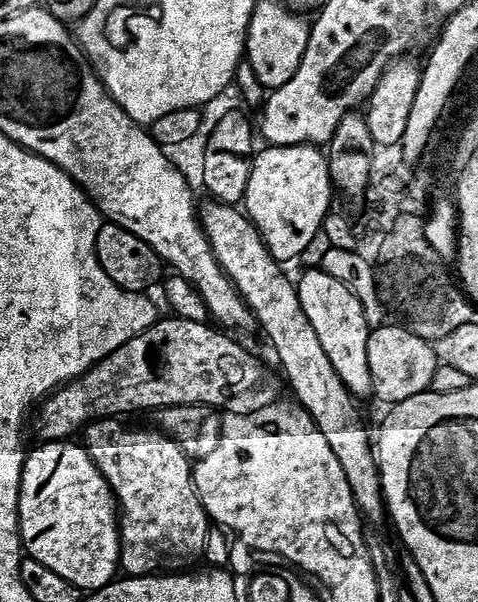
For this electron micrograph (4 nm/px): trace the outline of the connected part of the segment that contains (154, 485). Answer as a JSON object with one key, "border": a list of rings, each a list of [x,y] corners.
{"border":[[[120,417],[116,418],[96,418],[94,422],[89,423],[84,427],[83,445],[85,450],[91,456],[91,460],[99,468],[99,472],[107,480],[107,484],[113,490],[113,497],[117,499],[119,507],[119,529],[121,531],[121,560],[119,563],[120,569],[129,576],[140,576],[142,574],[160,574],[162,572],[181,572],[192,564],[196,558],[200,559],[205,552],[205,541],[207,540],[207,532],[211,525],[211,519],[205,513],[203,504],[197,495],[197,489],[193,483],[193,468],[191,459],[184,454],[183,448],[180,447],[176,439],[170,437],[168,434],[162,433],[157,428],[151,430],[140,430],[137,426],[124,426]]]}

